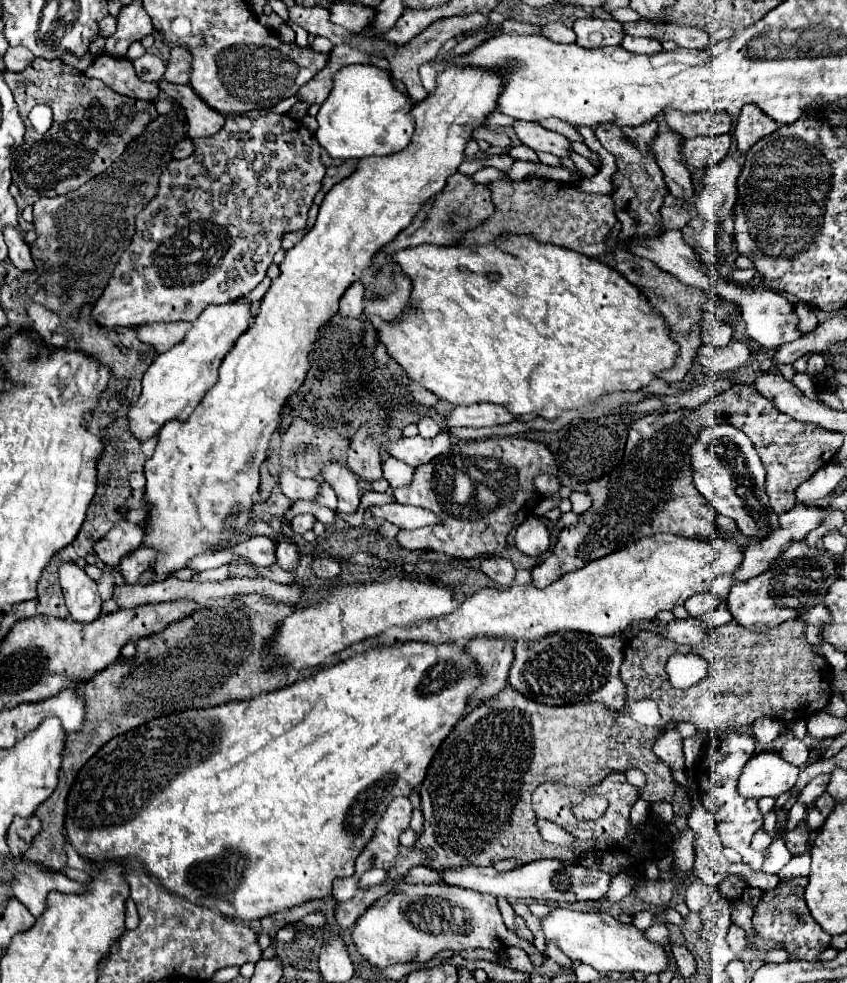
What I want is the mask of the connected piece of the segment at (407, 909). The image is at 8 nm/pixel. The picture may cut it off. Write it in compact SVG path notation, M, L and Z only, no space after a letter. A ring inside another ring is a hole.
M400 885L394 895L378 899L370 909L356 921L352 929L352 941L360 955L366 957L374 967L388 967L396 963L426 963L444 949L460 953L464 949L486 949L502 951L508 947L522 949L532 965L542 965L546 955L538 951L530 941L518 937L506 929L502 915L496 907L496 897L478 893L472 889L450 887L450 885Z

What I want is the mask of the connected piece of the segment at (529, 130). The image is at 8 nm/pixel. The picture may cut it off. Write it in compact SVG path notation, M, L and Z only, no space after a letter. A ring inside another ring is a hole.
M518 121L514 125L514 131L518 135L518 139L528 145L530 149L538 151L538 153L552 153L560 159L568 157L570 151L572 151L572 145L570 141L560 135L560 133L554 133L554 131L548 131L544 127L540 127L538 123L528 123L528 121Z

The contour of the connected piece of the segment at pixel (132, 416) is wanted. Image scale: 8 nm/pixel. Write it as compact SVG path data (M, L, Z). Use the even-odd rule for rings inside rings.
M210 305L202 317L192 321L192 329L180 345L158 355L142 377L142 393L134 407L128 411L128 431L134 439L146 441L154 437L166 421L186 421L194 407L202 401L206 391L218 381L218 367L234 341L250 327L250 305Z

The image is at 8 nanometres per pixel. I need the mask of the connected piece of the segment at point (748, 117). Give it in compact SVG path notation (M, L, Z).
M744 105L738 115L738 123L734 127L738 149L746 153L756 141L774 133L776 129L778 129L778 123L770 121L770 117L766 117L756 105Z

